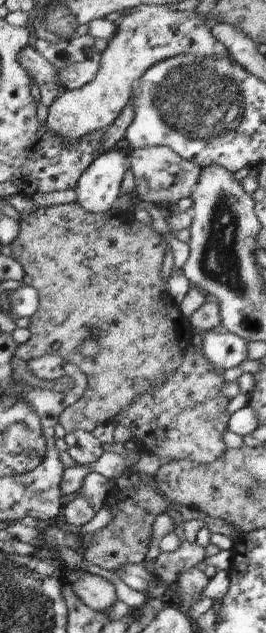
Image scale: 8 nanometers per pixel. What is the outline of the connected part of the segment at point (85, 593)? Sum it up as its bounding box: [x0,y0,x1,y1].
[69,573,116,613]

